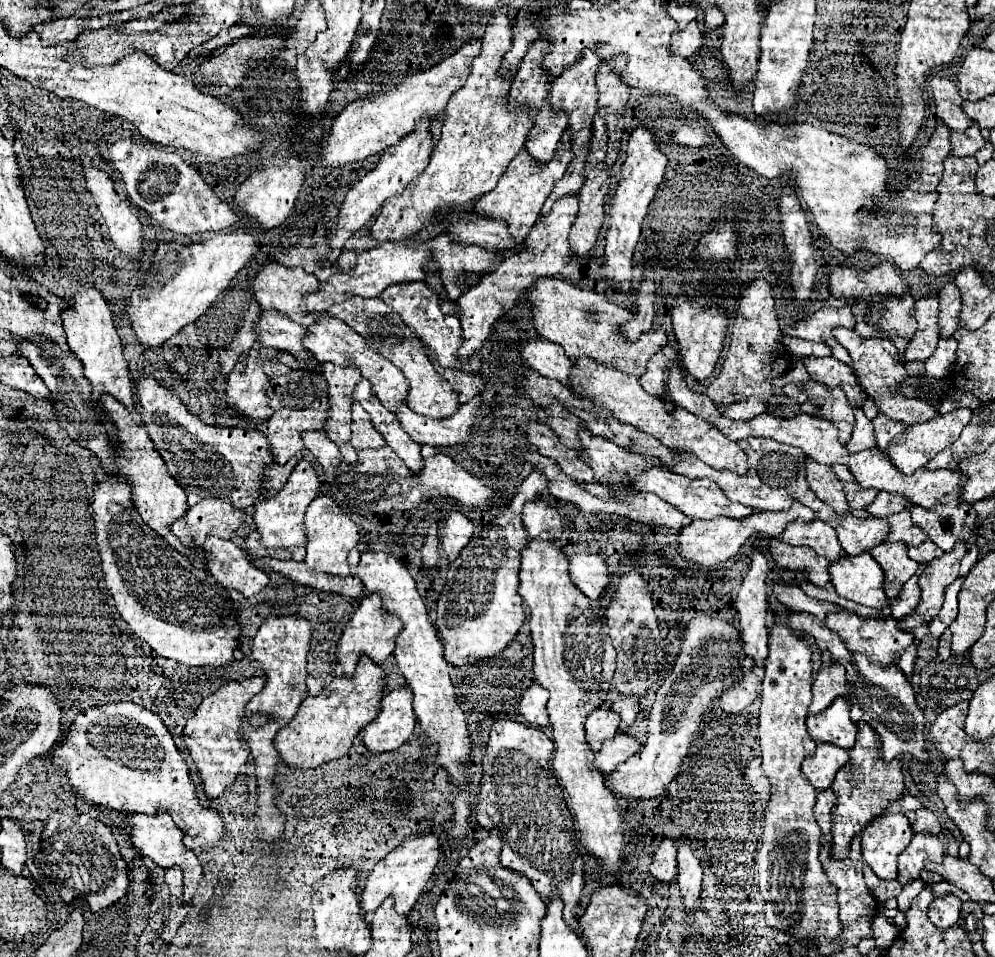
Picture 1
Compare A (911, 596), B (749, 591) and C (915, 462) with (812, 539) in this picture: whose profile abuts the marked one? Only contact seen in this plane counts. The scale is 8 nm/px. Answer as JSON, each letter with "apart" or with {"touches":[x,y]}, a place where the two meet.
{"A":"apart","B":"apart","C":"apart"}

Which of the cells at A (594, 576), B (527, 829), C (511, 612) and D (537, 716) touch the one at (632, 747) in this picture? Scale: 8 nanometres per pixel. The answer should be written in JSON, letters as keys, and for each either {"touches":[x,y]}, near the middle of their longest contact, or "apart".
{"A":"apart","B":"apart","C":"apart","D":"apart"}

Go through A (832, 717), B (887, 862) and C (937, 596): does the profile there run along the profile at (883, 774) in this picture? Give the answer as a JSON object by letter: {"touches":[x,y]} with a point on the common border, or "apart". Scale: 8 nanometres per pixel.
{"A":{"touches":[855,737]},"B":{"touches":[872,822]},"C":"apart"}

